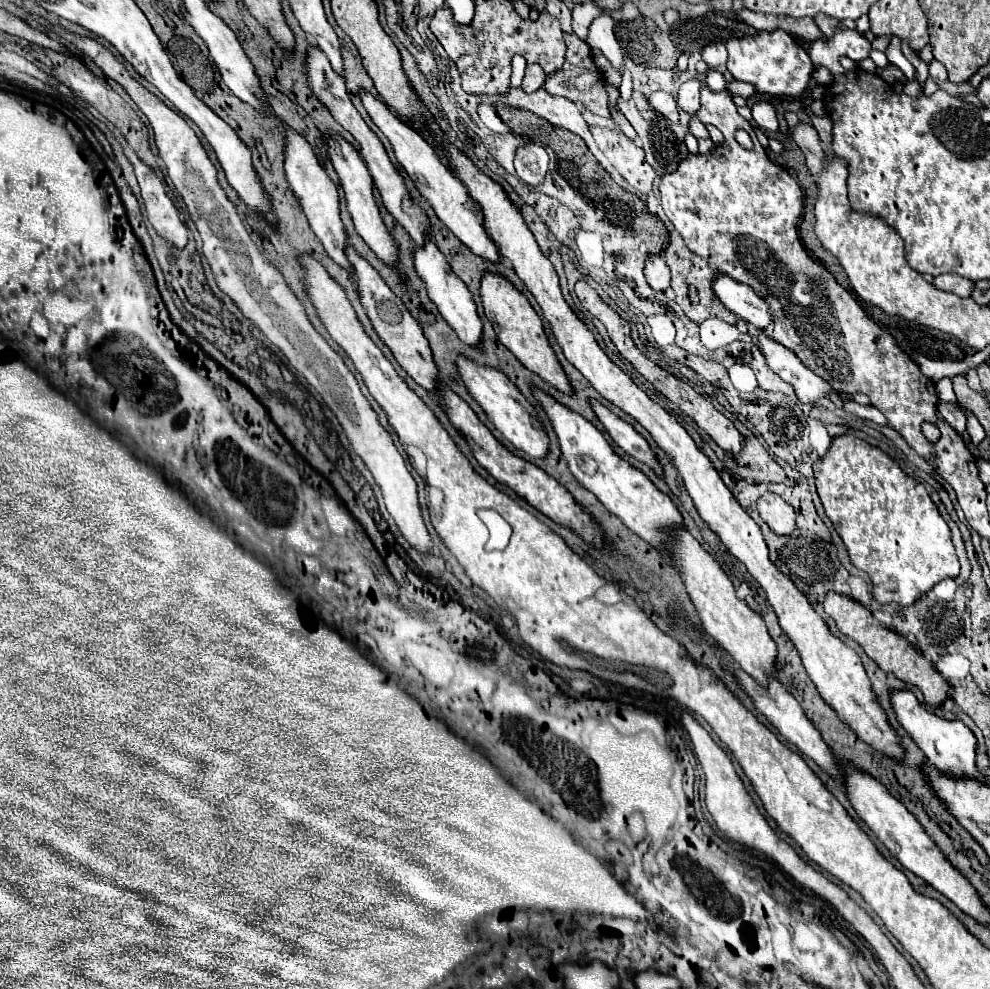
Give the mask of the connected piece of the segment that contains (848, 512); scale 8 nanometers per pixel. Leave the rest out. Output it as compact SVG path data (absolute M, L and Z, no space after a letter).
M852 434L836 436L826 456L814 464L814 478L818 496L834 524L834 530L844 540L852 564L870 576L872 594L880 604L896 602L900 606L910 606L940 580L958 576L960 564L954 552L948 524L942 520L926 488L904 474L886 452Z

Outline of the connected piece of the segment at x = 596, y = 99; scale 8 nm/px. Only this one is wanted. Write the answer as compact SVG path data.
M574 32L572 34L564 34L564 40L566 40L566 46L568 46L566 62L564 62L562 70L556 72L554 78L546 80L546 84L544 84L546 92L552 94L552 96L564 96L564 98L572 100L574 104L578 104L582 108L588 108L590 112L594 112L598 116L608 118L610 112L608 112L608 104L606 104L608 96L606 96L606 90L604 90L604 78L602 78L600 70L592 62L590 46L586 42L582 42Z

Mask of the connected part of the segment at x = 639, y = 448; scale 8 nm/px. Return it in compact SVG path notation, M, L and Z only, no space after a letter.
M596 400L592 402L592 408L596 412L596 416L600 418L600 422L604 424L604 428L608 430L608 434L612 436L612 440L632 458L636 458L638 462L648 464L658 478L664 480L664 468L660 466L656 454L652 452L650 444L646 442L646 438L636 432L628 422L624 422L622 418L618 418L616 414L612 414L610 410L606 410L602 404L598 404Z

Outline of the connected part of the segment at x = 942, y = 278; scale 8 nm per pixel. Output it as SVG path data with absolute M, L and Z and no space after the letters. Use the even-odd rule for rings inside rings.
M940 274L934 278L934 286L946 292L952 292L956 296L970 296L974 290L974 282L972 280L964 280L962 276L956 274Z

